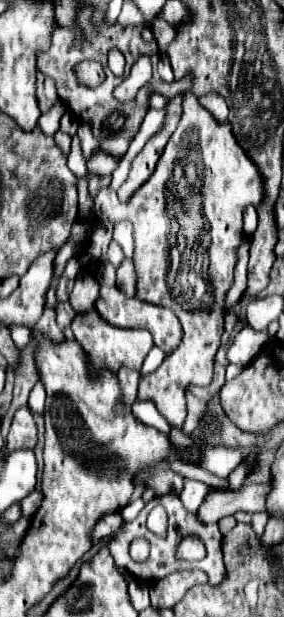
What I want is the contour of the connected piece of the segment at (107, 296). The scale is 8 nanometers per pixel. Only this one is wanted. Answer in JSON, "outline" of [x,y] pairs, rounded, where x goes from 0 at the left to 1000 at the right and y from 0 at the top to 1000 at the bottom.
{"outline":[[[352,464],[352,476],[338,486],[338,502],[352,512],[423,532],[514,532],[542,545],[542,558],[556,558],[585,574],[613,567],[634,558],[641,532],[627,515],[606,509],[606,502],[570,496],[535,496],[528,489],[493,489],[493,483],[451,483],[437,473],[423,473],[415,464]]]}

